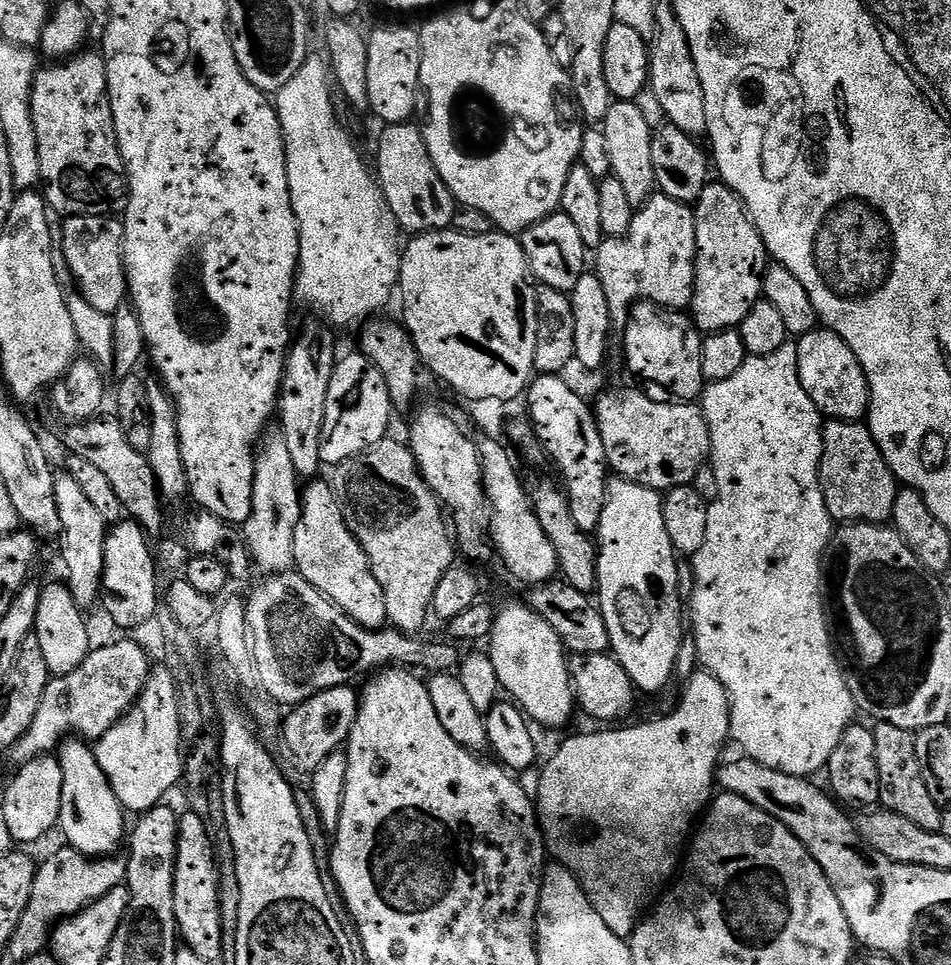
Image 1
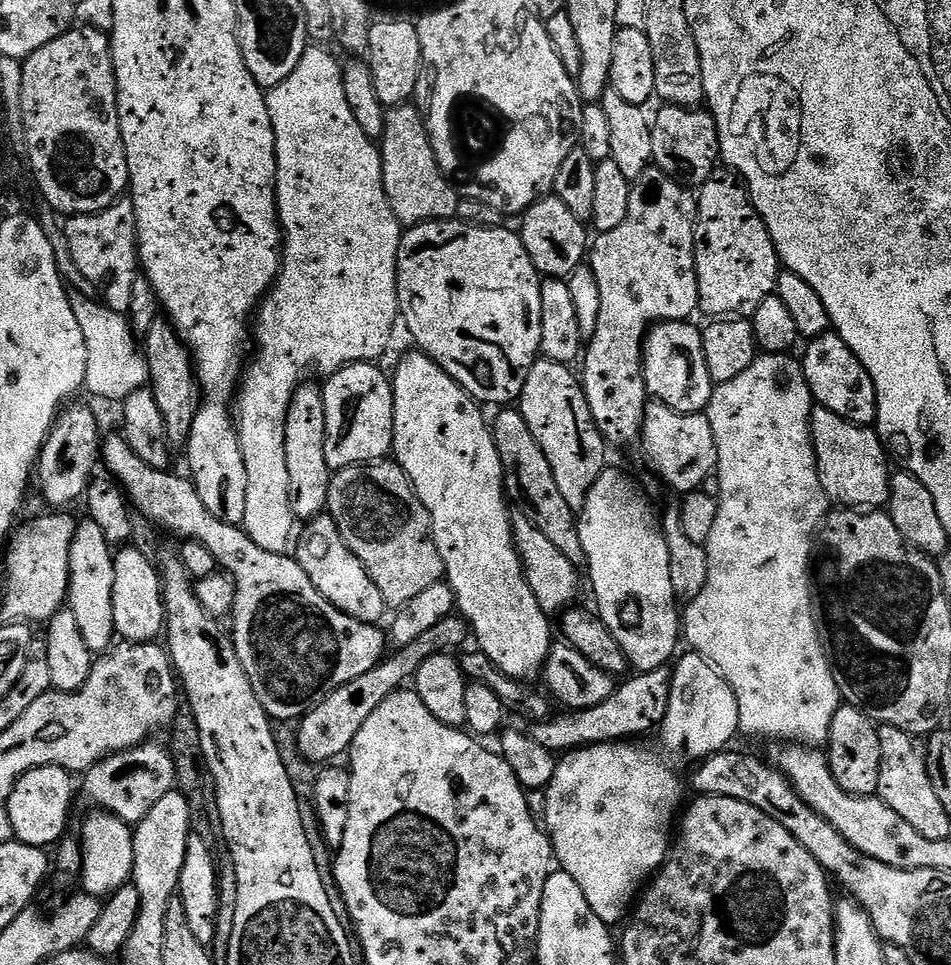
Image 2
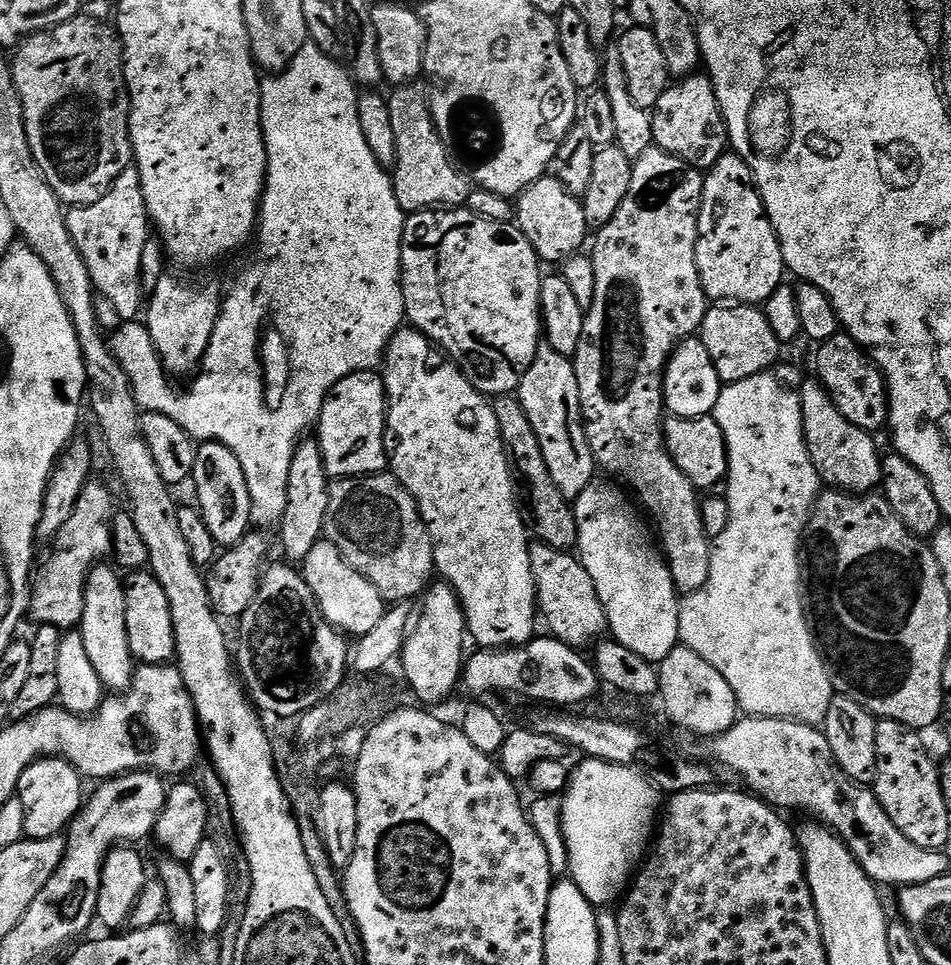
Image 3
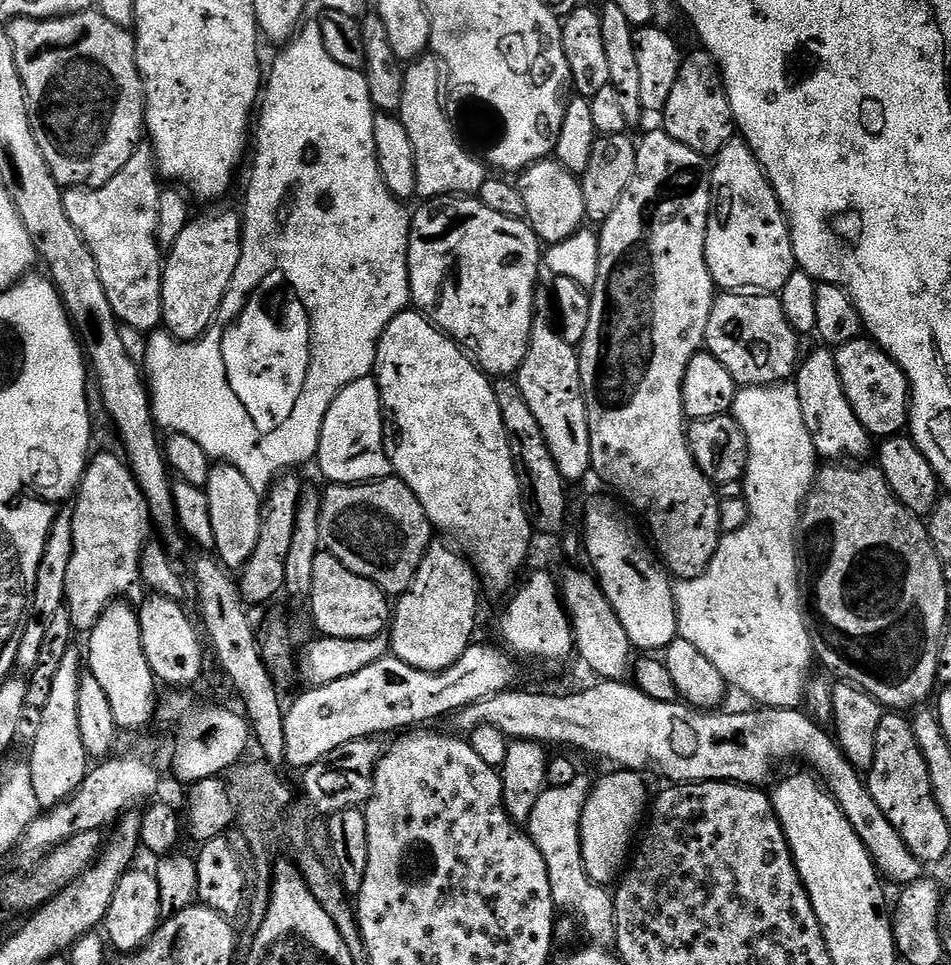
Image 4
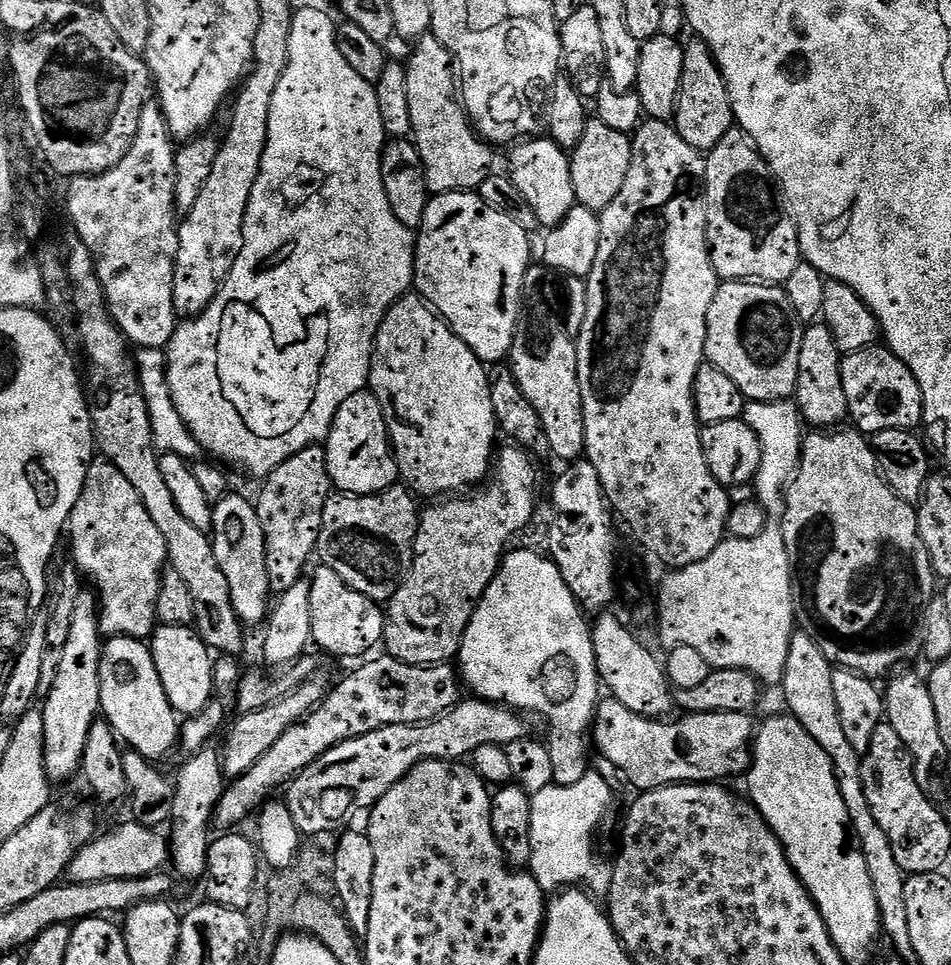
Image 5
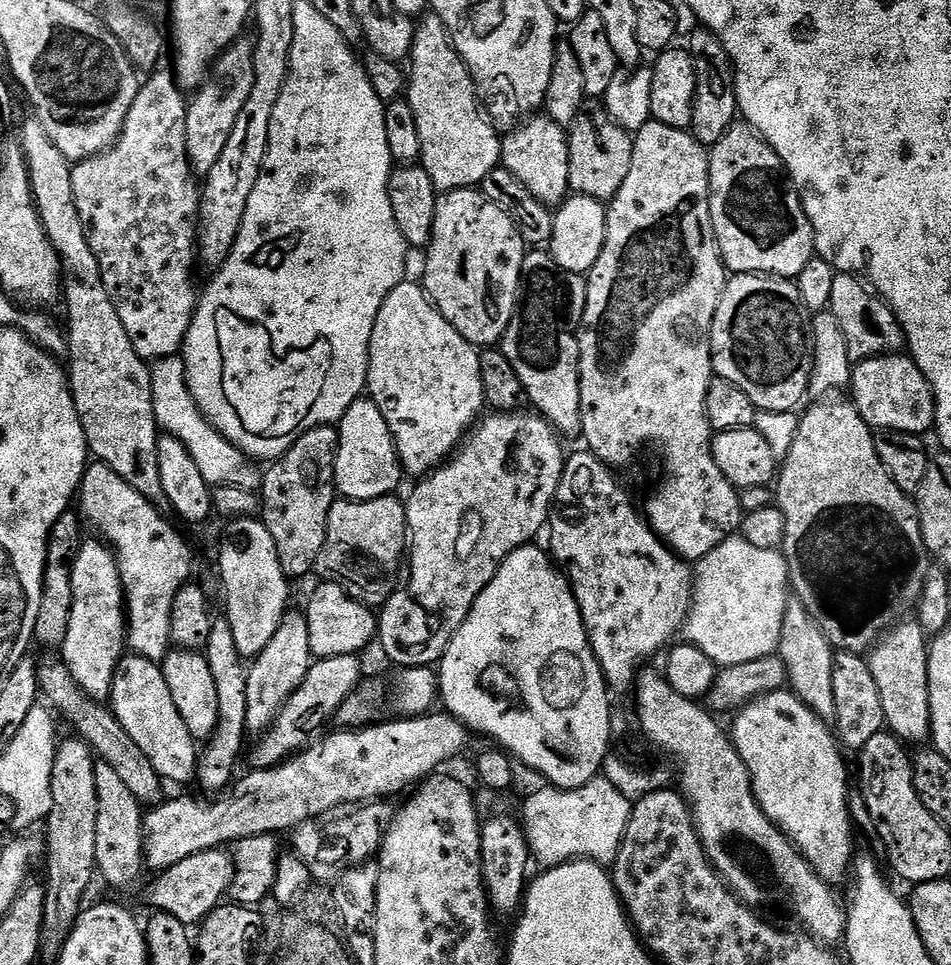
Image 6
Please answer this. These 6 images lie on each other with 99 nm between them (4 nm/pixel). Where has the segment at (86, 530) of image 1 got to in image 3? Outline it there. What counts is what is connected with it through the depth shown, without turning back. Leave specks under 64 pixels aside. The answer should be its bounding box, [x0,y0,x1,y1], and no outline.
[78,562,134,694]

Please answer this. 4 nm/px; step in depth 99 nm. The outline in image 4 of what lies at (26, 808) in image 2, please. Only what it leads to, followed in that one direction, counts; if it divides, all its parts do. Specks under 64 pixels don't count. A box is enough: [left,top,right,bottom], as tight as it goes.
[26,646,90,810]

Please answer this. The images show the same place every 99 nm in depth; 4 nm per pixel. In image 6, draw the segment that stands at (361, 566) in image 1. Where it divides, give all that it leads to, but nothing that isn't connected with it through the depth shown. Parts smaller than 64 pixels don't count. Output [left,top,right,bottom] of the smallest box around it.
[306,582,378,660]

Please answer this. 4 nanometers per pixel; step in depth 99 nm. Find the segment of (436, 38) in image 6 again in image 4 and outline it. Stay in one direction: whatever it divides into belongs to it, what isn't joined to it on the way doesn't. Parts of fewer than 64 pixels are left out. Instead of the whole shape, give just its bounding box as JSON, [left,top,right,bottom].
[398,55,486,202]

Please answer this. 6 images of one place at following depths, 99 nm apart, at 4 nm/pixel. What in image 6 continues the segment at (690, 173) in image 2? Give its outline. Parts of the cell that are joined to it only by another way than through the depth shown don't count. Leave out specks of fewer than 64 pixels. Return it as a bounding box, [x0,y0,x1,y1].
[686,30,737,146]

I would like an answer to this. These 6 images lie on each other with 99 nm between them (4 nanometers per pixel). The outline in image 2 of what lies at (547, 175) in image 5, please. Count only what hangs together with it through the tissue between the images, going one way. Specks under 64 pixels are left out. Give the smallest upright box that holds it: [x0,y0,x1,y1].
[518,194,590,280]

